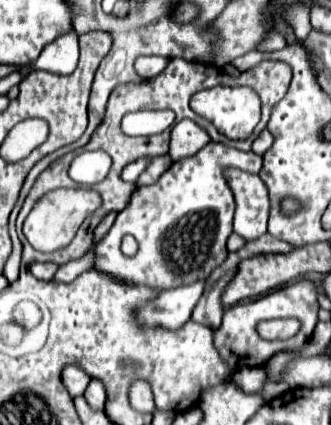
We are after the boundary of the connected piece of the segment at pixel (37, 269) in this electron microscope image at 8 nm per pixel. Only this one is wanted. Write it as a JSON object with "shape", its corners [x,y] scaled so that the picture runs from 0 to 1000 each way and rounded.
{"shape":[[[109,616],[100,619],[88,633],[112,656],[154,661],[160,647],[166,647],[166,638],[172,638],[172,628],[178,628],[178,624],[166,624],[166,619],[154,616]]]}

